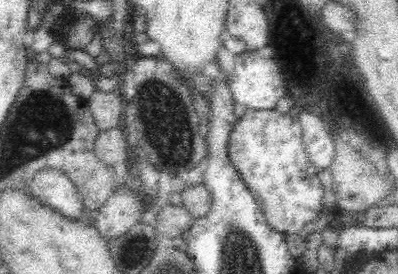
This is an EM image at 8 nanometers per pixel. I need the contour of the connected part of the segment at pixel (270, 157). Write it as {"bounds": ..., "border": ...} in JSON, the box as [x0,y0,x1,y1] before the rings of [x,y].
{"bounds":[228,109,323,234],"border":[[[274,109],[253,110],[247,112],[237,120],[234,130],[230,134],[228,154],[231,163],[242,177],[244,184],[250,190],[252,197],[258,202],[262,215],[269,227],[276,232],[302,234],[308,222],[315,221],[322,207],[323,186],[318,179],[319,170],[310,162],[302,141],[301,124],[296,117],[280,114]]]}

